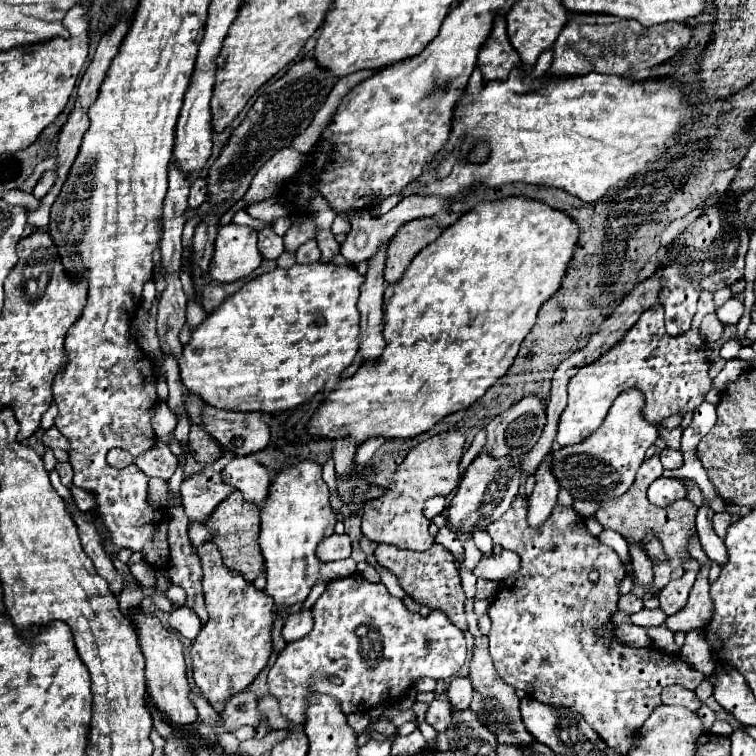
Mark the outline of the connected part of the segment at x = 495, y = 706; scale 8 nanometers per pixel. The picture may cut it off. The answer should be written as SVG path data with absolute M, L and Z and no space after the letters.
M477 629L473 631L475 635L475 649L473 649L473 657L471 657L471 667L469 667L469 679L473 683L473 699L471 699L471 711L477 715L477 719L487 725L489 731L493 731L497 735L499 743L531 743L533 737L527 733L523 721L521 721L521 713L519 713L519 697L515 695L515 689L511 685L507 685L489 655L489 643L487 637L481 635Z

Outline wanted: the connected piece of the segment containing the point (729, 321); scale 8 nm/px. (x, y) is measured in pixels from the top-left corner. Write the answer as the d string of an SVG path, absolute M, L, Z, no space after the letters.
M731 297L719 311L717 311L717 317L723 325L737 325L739 319L743 317L743 303L735 297Z

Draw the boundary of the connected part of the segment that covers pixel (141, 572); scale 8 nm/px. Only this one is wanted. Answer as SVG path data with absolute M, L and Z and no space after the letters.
M140 561L130 566L129 569L142 587L151 589L155 587L156 570L151 565L145 563L145 561Z

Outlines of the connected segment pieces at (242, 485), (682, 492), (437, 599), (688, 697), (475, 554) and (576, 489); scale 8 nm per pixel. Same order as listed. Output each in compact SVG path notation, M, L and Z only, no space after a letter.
M233 457L223 471L223 481L239 489L243 497L247 497L247 501L257 505L263 505L267 501L271 487L269 471L253 457Z
M657 479L651 483L649 491L647 491L647 497L651 503L663 507L663 505L669 505L669 501L677 501L677 499L683 499L687 495L687 489L681 481L677 479Z
M381 543L375 549L375 557L377 557L379 567L385 567L393 575L397 575L401 589L411 599L415 599L417 603L421 603L421 605L425 605L429 609L443 611L449 617L449 621L455 627L459 627L461 631L469 629L467 619L465 619L465 609L463 609L463 605L465 605L465 591L461 587L461 577L459 577L459 571L455 567L453 555L445 547L435 543L429 551L415 553L415 551L405 551L405 549L397 549L393 545L383 545Z
M669 685L667 689L663 689L661 697L665 705L681 705L681 707L687 707L689 711L697 711L701 707L701 701L695 695L695 691L689 691L679 685Z
M467 539L463 543L463 549L465 549L465 565L467 565L467 569L473 569L479 563L479 559L483 557L483 553L475 547L473 539Z
M625 389L613 403L607 419L585 441L555 451L553 473L559 485L567 487L575 499L605 501L621 497L635 481L635 473L645 459L645 451L657 441L657 425L643 417L643 393L639 389Z

